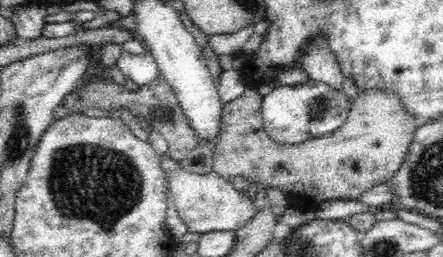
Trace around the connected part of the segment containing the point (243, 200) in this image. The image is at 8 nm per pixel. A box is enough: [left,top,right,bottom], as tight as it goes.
[160,154,263,236]

